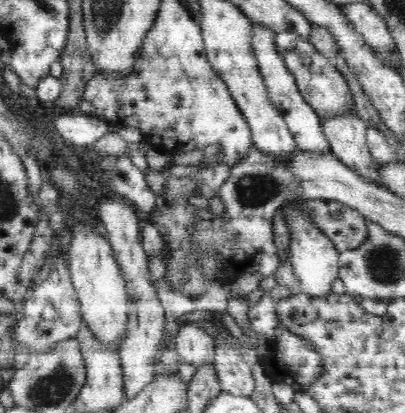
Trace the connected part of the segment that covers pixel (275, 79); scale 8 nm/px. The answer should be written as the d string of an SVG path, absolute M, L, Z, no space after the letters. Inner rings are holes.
M253 23L252 33L249 34L249 47L255 54L256 66L259 68L260 76L263 77L269 98L282 113L287 127L292 131L297 149L314 153L331 153L331 146L328 145L320 124L321 118L299 92L295 77L290 73L290 69L287 69L286 63L277 49L276 36L275 31L258 23Z

